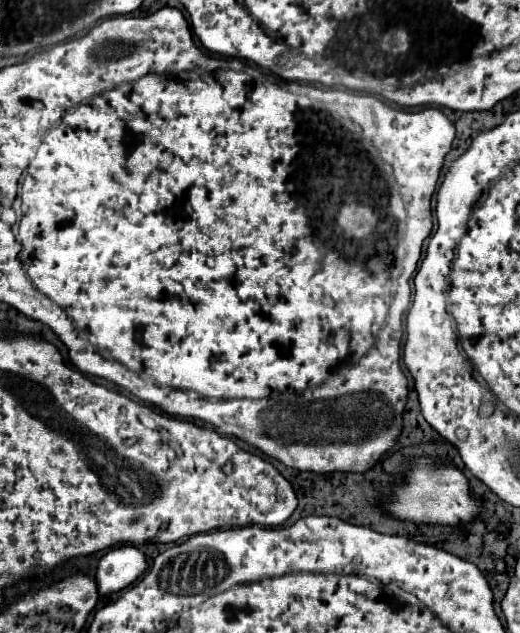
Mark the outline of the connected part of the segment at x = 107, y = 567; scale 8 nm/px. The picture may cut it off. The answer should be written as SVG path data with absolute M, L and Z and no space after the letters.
M121 545L103 555L97 567L99 595L109 595L125 589L139 579L147 569L145 553L135 545Z

